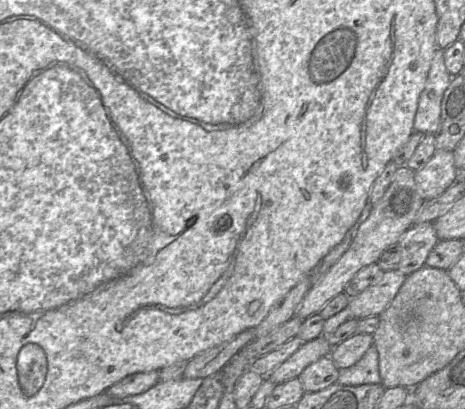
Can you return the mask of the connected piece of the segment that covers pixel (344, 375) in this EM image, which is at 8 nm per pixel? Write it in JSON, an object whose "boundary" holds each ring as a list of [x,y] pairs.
{"boundary":[[[374,343],[356,364],[339,370],[337,383],[346,386],[381,384],[378,351]]]}

